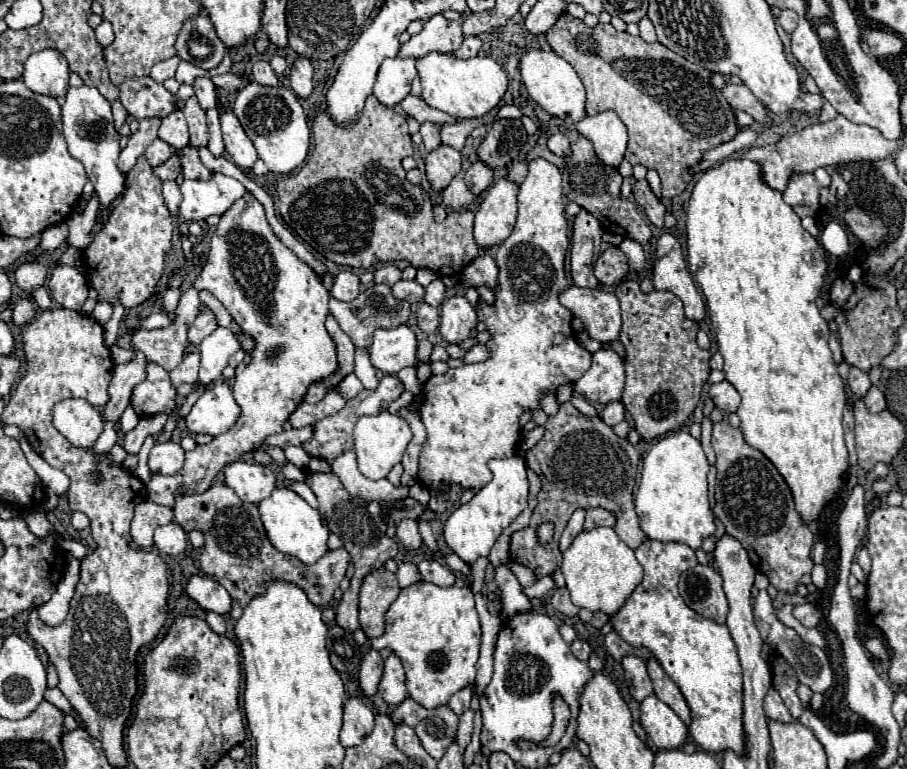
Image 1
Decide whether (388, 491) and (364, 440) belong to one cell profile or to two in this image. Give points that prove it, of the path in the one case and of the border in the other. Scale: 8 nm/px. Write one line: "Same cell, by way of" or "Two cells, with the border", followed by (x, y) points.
Two cells, with the border (354, 448), (355, 453), (357, 454), (359, 471), (361, 471), (363, 475), (366, 475), (367, 477), (369, 477), (369, 479), (374, 480), (387, 478)

